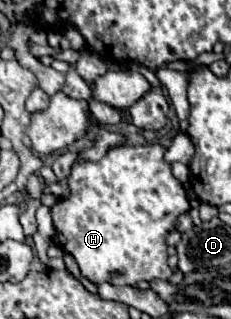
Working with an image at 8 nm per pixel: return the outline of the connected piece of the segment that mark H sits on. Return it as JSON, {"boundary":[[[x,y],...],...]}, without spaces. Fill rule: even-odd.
{"boundary":[[[127,145],[109,149],[101,161],[95,163],[75,163],[69,175],[71,195],[61,197],[55,207],[51,207],[55,223],[55,241],[65,251],[71,253],[81,273],[93,283],[113,283],[113,285],[135,285],[137,281],[169,279],[171,267],[167,265],[165,235],[175,229],[177,217],[187,213],[189,201],[181,183],[173,177],[171,165],[163,159],[165,147],[161,145]]]}

